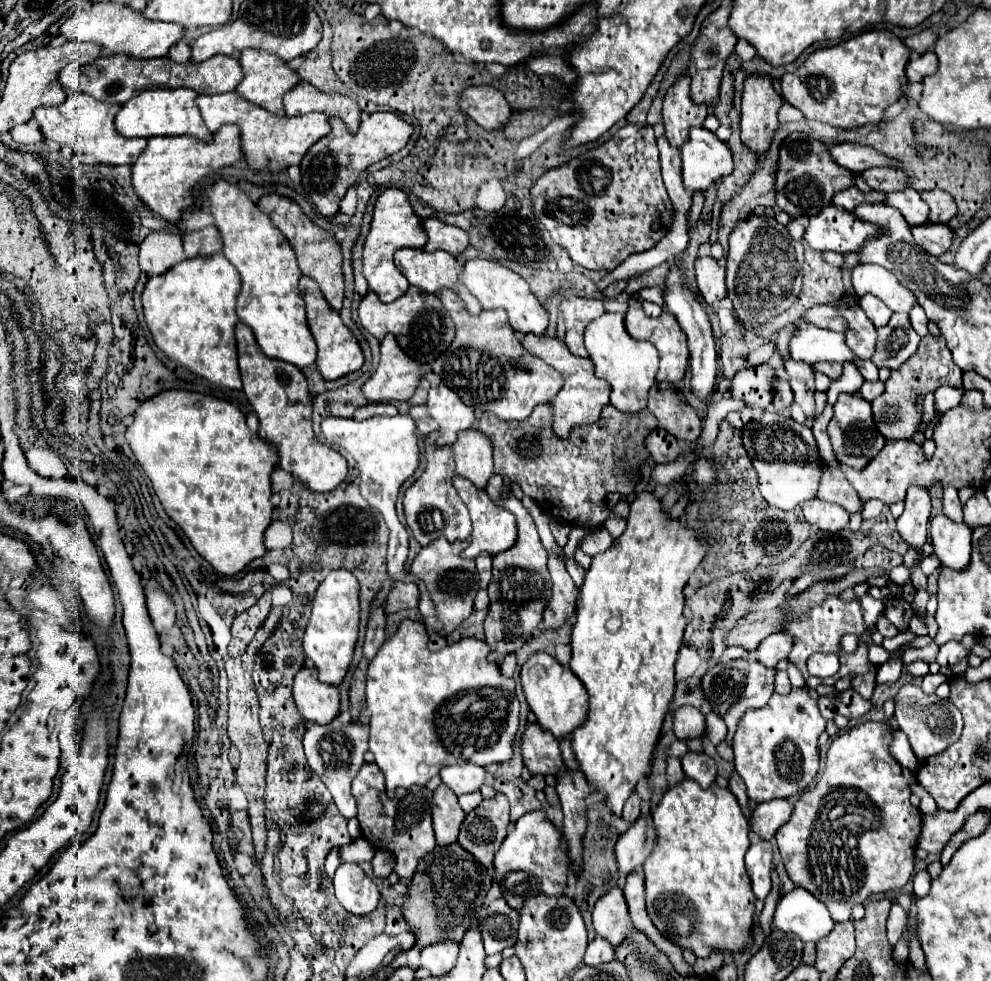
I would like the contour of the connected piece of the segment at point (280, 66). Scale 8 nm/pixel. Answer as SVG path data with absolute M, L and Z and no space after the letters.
M248 48L248 50L244 50L244 52L240 54L240 64L242 64L242 68L244 68L244 80L238 84L236 92L238 92L242 98L246 98L246 100L250 100L250 102L266 108L266 110L272 112L272 114L278 114L278 116L286 114L286 112L284 112L282 98L284 98L286 92L290 92L290 90L300 82L300 76L288 66L288 62L280 60L278 56L274 56L274 54L266 52L266 50Z

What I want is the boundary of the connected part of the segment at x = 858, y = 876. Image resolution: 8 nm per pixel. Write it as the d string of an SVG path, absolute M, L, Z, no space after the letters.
M862 722L834 738L828 748L822 778L814 788L802 792L792 820L776 832L776 842L790 880L822 900L834 922L848 922L852 918L852 906L862 904L870 894L904 888L914 870L922 814L908 800L910 788L898 762L890 754L890 744L892 726L888 722Z

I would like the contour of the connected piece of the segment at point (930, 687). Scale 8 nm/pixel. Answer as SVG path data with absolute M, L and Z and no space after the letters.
M938 672L938 674L926 674L924 680L922 680L922 690L924 690L924 692L934 692L934 690L936 690L942 682L946 682L946 680L948 680L948 678L946 678L944 674L940 674L940 672Z

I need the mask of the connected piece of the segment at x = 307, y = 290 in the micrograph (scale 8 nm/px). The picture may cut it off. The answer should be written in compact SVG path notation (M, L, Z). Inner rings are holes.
M302 276L300 278L300 292L304 296L304 302L306 302L306 314L308 314L308 324L310 324L310 330L316 338L316 344L318 344L318 368L324 376L324 380L336 380L340 376L346 376L354 370L360 370L362 364L364 364L364 354L362 354L362 348L358 344L358 340L354 338L354 334L344 326L340 314L326 302L324 294L320 292L320 286L308 278L308 276Z

